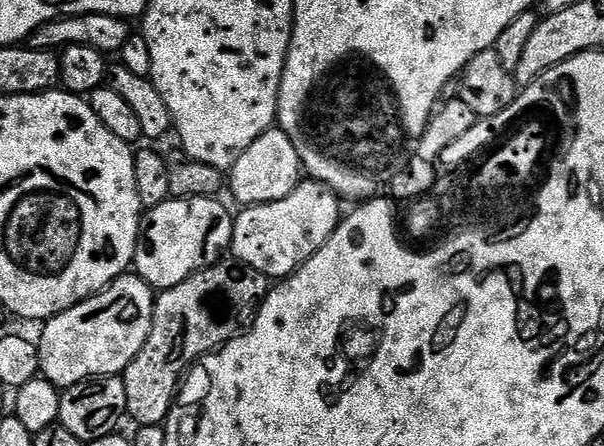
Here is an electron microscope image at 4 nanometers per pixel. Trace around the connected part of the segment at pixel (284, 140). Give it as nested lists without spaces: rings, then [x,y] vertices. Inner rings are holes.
[[[274,126],[259,134],[259,138],[255,138],[255,142],[251,142],[251,146],[247,146],[247,150],[239,154],[239,158],[227,172],[227,188],[228,191],[233,191],[238,205],[279,202],[279,198],[287,198],[287,194],[295,190],[295,186],[303,179],[297,145],[297,140],[287,138],[282,128]]]

